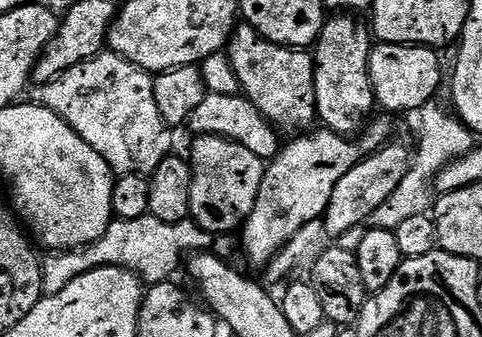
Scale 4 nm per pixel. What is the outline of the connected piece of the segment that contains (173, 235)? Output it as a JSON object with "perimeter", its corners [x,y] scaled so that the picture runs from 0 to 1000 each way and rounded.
{"perimeter":[[[309,635],[290,647],[274,647],[272,653],[230,650],[224,682],[199,718],[178,724],[170,736],[151,742],[120,742],[110,754],[98,757],[87,772],[87,864],[93,875],[124,872],[124,861],[133,861],[133,849],[141,849],[141,837],[158,837],[158,825],[166,825],[166,813],[183,813],[201,795],[268,795],[280,807],[297,846],[340,843],[355,828],[353,819],[369,792],[380,792],[382,766],[396,754],[409,754],[442,739],[446,703],[432,685],[423,682],[398,650],[382,659],[332,659],[332,647]]]}

